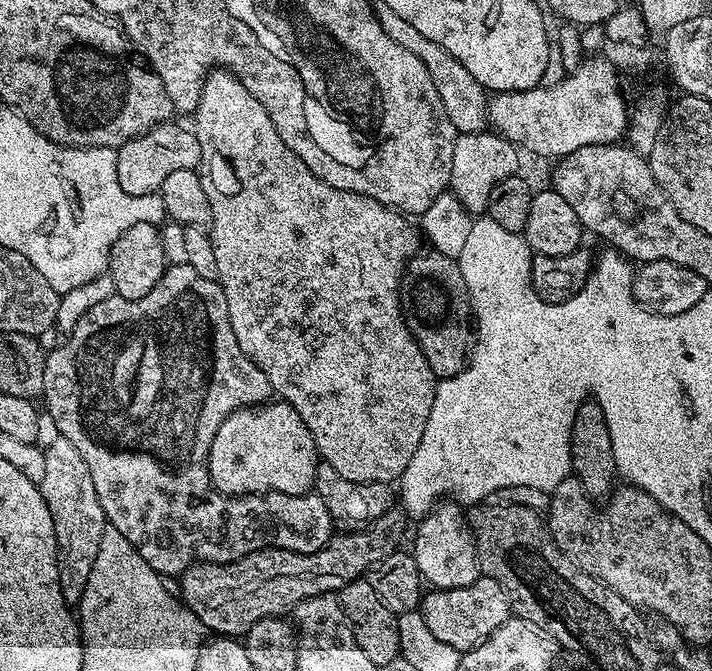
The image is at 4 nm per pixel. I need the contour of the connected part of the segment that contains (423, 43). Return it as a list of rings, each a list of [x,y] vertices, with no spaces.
[[[381,7],[378,15],[382,30],[386,30],[386,34],[394,38],[394,42],[410,50],[410,54],[418,54],[418,58],[422,58],[422,66],[430,70],[430,79],[438,90],[438,98],[442,98],[442,106],[446,106],[446,115],[449,116],[450,122],[454,122],[457,133],[485,131],[489,127],[489,97],[486,95],[485,88],[474,78],[474,74],[470,74],[470,70],[466,70],[466,66],[462,66],[462,62],[458,62],[454,54],[438,46],[438,42],[430,42],[430,38],[422,38],[420,31],[414,30],[410,22],[398,18],[394,10]]]

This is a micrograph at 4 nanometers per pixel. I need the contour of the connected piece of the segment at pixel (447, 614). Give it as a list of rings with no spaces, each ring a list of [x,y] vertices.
[[[483,574],[470,586],[425,591],[418,611],[434,636],[461,654],[486,642],[513,615],[506,590],[502,590],[497,580]]]

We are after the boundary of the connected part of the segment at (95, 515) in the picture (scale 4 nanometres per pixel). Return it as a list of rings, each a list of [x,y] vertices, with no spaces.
[[[57,435],[55,439],[43,449],[46,471],[38,487],[54,518],[62,598],[69,606],[76,606],[90,578],[90,570],[94,570],[94,558],[98,558],[98,545],[102,542],[106,521],[102,502],[98,502],[98,494],[94,490],[94,478],[90,478],[90,466],[86,466],[86,458],[78,454],[74,442],[62,435]]]

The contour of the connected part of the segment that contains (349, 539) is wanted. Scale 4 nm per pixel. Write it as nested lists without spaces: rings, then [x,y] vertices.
[[[389,510],[382,518],[378,518],[375,524],[358,532],[346,532],[333,535],[328,545],[320,552],[314,554],[298,554],[281,548],[263,548],[257,552],[251,552],[229,564],[205,564],[197,562],[191,564],[181,573],[179,582],[182,588],[181,600],[188,605],[189,610],[202,621],[209,633],[220,638],[240,638],[262,618],[271,616],[283,617],[284,611],[295,609],[306,598],[320,596],[324,592],[339,593],[350,582],[361,579],[371,572],[372,567],[382,558],[386,558],[391,552],[397,551],[400,535],[404,532],[403,511]]]

